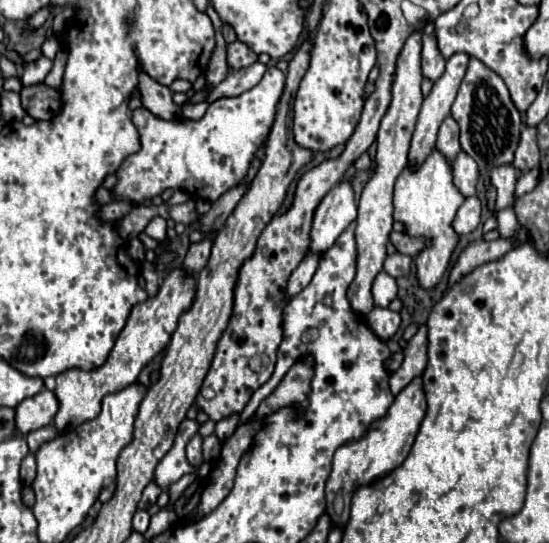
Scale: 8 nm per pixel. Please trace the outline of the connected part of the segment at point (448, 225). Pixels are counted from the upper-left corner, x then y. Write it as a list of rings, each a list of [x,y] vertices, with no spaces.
[[[432,151],[432,155],[424,161],[424,165],[418,171],[404,169],[402,175],[396,181],[394,187],[394,219],[402,221],[406,225],[406,233],[416,237],[424,235],[430,239],[428,247],[414,259],[418,281],[422,287],[434,287],[440,283],[444,271],[448,269],[452,251],[458,243],[456,231],[452,231],[452,219],[458,211],[458,207],[464,203],[464,197],[460,191],[456,191],[452,183],[452,169],[448,167],[444,155],[440,151]]]

